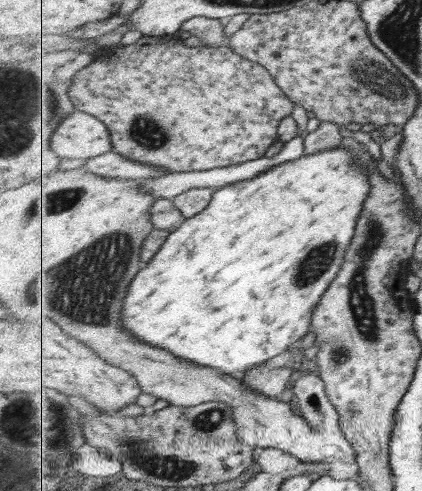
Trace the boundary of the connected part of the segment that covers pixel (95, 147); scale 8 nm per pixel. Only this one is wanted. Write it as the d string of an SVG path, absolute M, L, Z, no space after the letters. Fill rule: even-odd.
M77 109L68 115L52 136L52 150L63 159L91 161L113 151L111 131L98 116Z

